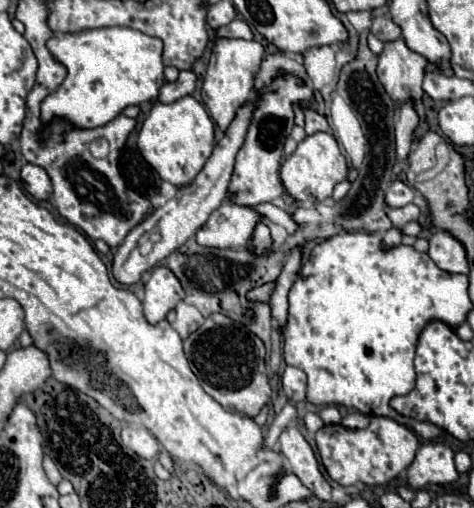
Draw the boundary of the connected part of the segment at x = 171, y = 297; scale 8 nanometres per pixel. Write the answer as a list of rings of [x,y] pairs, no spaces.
[[[164,266],[152,270],[152,276],[146,284],[144,294],[144,314],[150,324],[158,324],[166,318],[170,310],[184,298],[184,290],[178,284],[178,278]]]

